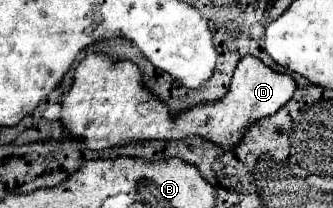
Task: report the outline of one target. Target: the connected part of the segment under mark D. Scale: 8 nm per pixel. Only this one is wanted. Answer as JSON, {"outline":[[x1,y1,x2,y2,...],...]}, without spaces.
{"outline":[[90,52,76,70,74,84,62,100,60,120,70,136,86,140,86,146,92,150,120,146,130,140,180,140,188,134,198,134,228,150,238,144,252,122,272,116,298,88,290,74,272,70,256,56,244,56,234,70,226,96,218,100,218,104,196,104,180,114,172,114,170,108,142,84,142,70,132,60,114,60,108,54]]}

